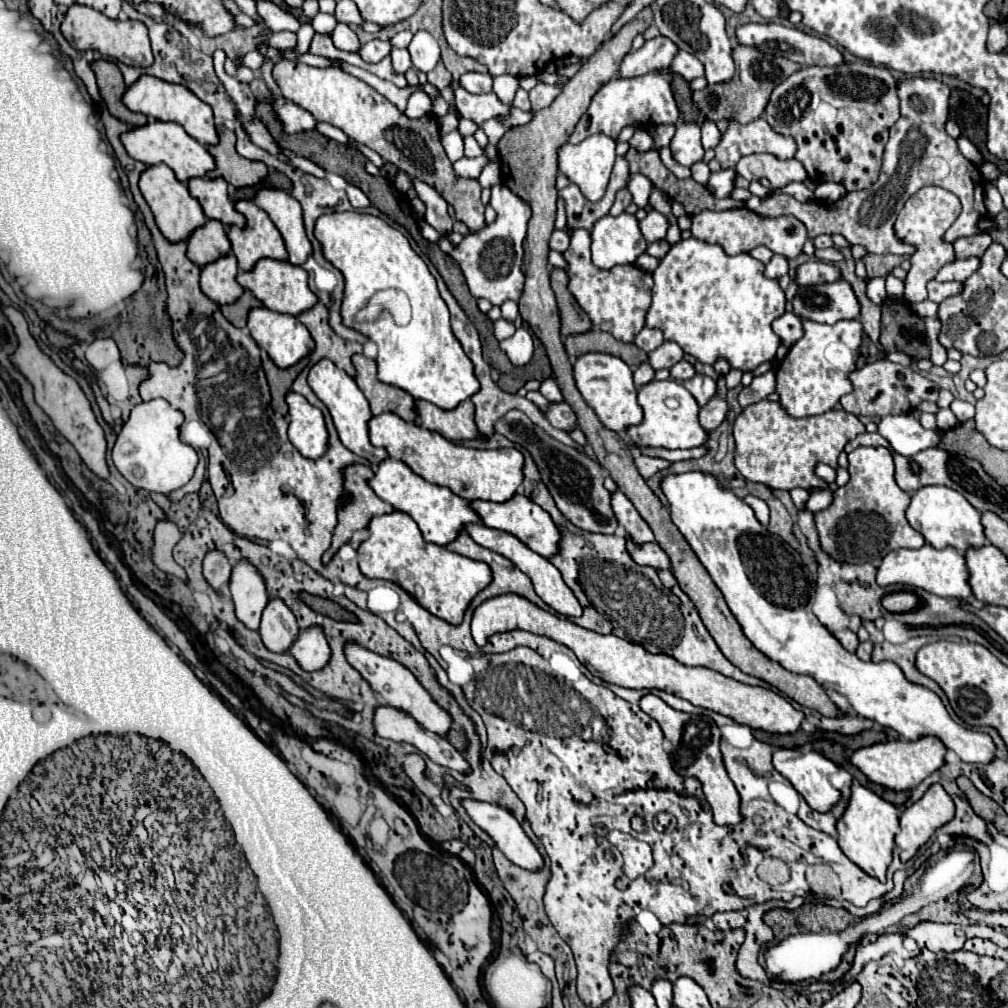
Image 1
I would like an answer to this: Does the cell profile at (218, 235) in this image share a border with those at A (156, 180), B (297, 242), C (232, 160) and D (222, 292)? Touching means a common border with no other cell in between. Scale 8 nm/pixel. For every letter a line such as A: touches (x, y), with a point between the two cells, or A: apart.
A: touches (196, 229)
B: apart
C: apart
D: touches (217, 260)

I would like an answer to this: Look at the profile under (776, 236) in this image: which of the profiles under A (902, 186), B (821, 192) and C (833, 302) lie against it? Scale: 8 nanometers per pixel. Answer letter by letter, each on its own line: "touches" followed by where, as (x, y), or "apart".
A: touches (779, 216)
B: apart
C: apart

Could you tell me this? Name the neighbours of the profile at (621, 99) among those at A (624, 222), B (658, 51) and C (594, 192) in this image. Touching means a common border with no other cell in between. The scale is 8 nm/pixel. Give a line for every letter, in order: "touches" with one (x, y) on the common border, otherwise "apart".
A: apart
B: touches (644, 73)
C: touches (593, 134)

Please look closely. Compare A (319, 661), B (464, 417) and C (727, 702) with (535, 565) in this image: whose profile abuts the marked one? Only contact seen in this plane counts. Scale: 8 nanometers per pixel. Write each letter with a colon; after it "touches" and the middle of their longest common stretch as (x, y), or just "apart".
A: apart
B: apart
C: touches (557, 613)

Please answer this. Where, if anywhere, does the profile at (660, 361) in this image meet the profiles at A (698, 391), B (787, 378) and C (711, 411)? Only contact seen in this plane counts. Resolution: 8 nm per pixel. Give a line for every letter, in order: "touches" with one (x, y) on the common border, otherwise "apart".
A: apart
B: apart
C: apart

